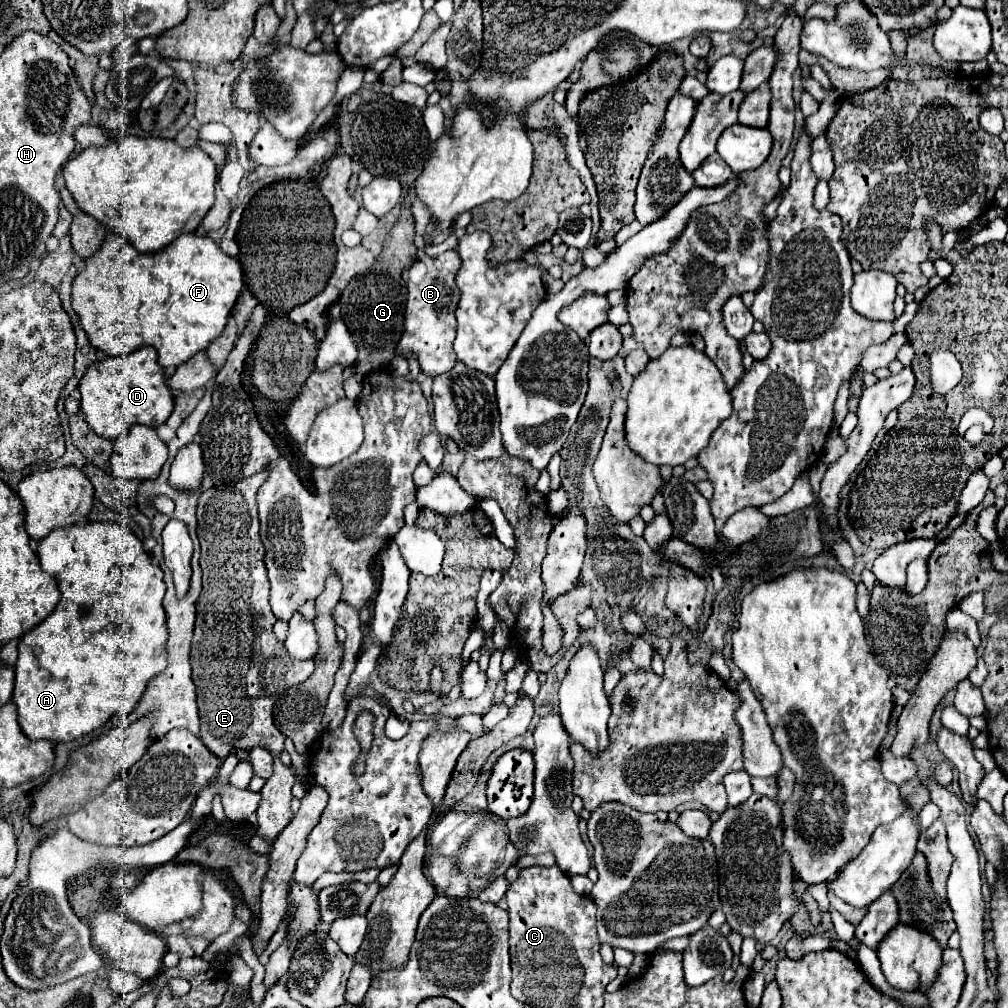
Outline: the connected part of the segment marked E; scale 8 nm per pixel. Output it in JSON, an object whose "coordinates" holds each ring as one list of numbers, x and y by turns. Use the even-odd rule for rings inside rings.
{"coordinates":[[260,471,252,477,238,481,236,485,220,485,206,489,198,499,198,539,202,545,202,593,196,603,196,627,192,639,192,679,196,683,198,693,198,709,200,709,200,737,206,747,224,759,233,749,249,751,254,747,264,747,274,757,274,773,266,779,260,795,258,813,258,833,274,841,276,835,290,823,290,791,294,785,294,771,280,763,280,753,284,749,284,735,274,723,274,701,276,697,290,689,292,685,302,683,314,671,314,661,296,661,286,655,284,645,276,639,272,625,276,621,270,605,268,605,268,591,270,583,266,577,264,567,264,547,258,537,260,521,258,521,258,507,256,507,256,491,268,477,268,471]]}

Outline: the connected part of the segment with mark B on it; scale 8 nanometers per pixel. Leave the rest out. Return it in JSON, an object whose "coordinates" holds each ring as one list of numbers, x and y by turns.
{"coordinates":[[446,251,440,257,420,257,420,265,412,265,404,269,402,279,408,287,408,301,404,313,404,333,396,347,398,355,416,353,420,359,420,367,430,377,446,373,456,363,456,353,452,349,452,341,456,335,456,305,458,305,458,287,454,283,454,275,460,269,458,251]]}

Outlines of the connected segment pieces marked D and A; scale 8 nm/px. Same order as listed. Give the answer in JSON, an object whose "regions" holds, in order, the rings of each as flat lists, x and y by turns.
{"regions":[[[140,347,124,357,106,357,106,361,96,361,90,365,80,379,80,411,94,433,118,439,132,425,142,423,148,427,162,425,172,409,174,397,164,383,164,367,160,367,154,347]],[[86,523,86,525,70,525,70,527,54,529,48,537,44,537,40,541,38,559,40,559,40,567,44,571,50,571,56,577,62,597,60,597,56,609,42,623,36,625,32,631,28,631,20,639,20,645,18,645,20,653,18,653,18,661,14,665,16,683,14,683,12,701,18,707,20,729,24,731,24,735,28,739,32,739,32,741,48,739,48,741,54,741,54,743,56,741,72,741,76,737,82,737,82,735,102,727,108,721,108,717,112,717,114,713,130,713,134,709,134,705,138,703,138,699,142,697,148,679,152,679,154,675,158,675,166,667,164,643,168,639,168,633,166,633,166,613,164,613,164,607,162,607,166,585,164,585,162,569,158,565,152,565,152,559,144,551,142,541,118,523]]]}

